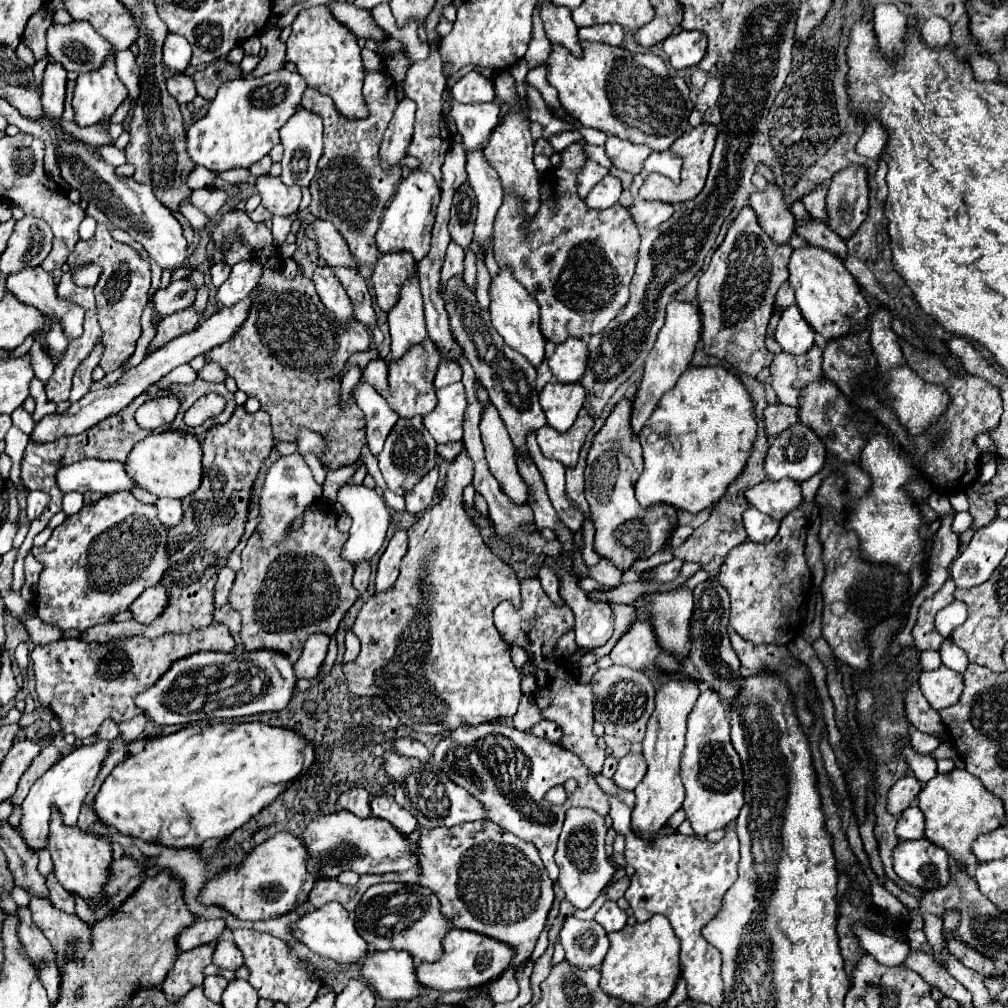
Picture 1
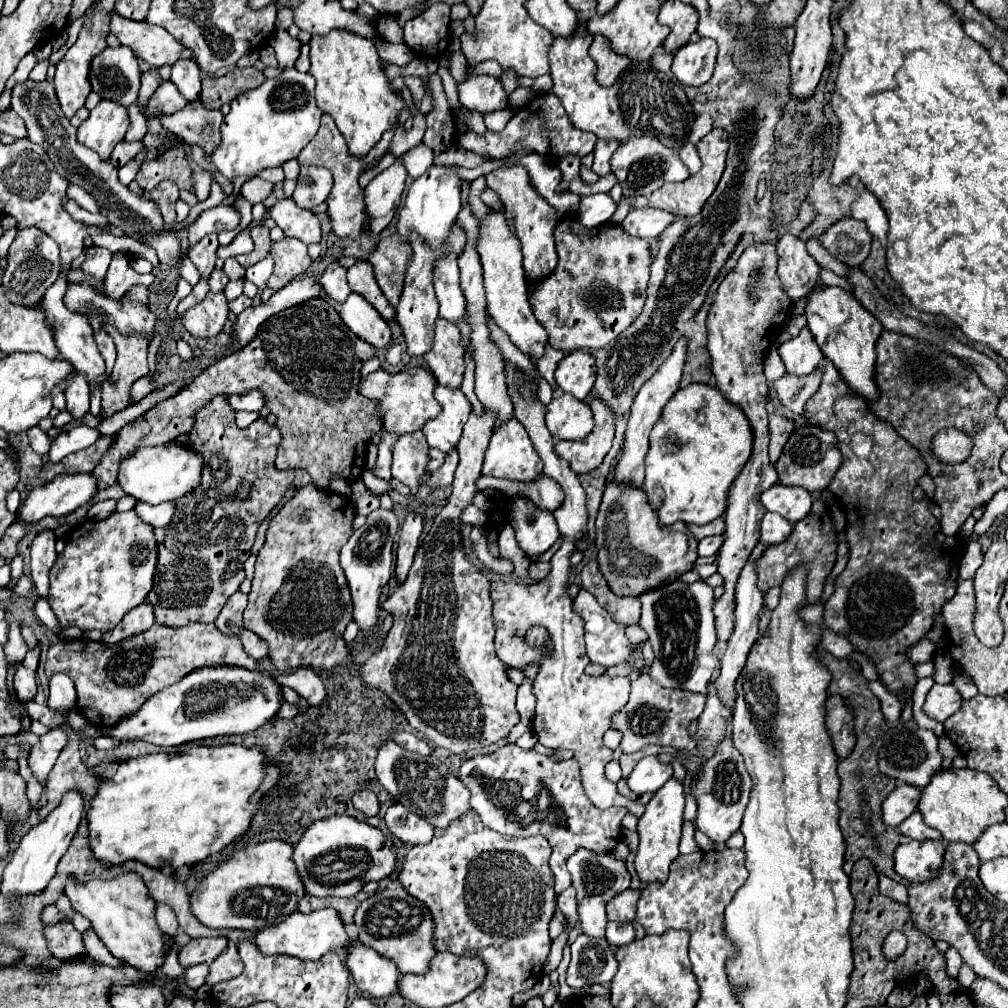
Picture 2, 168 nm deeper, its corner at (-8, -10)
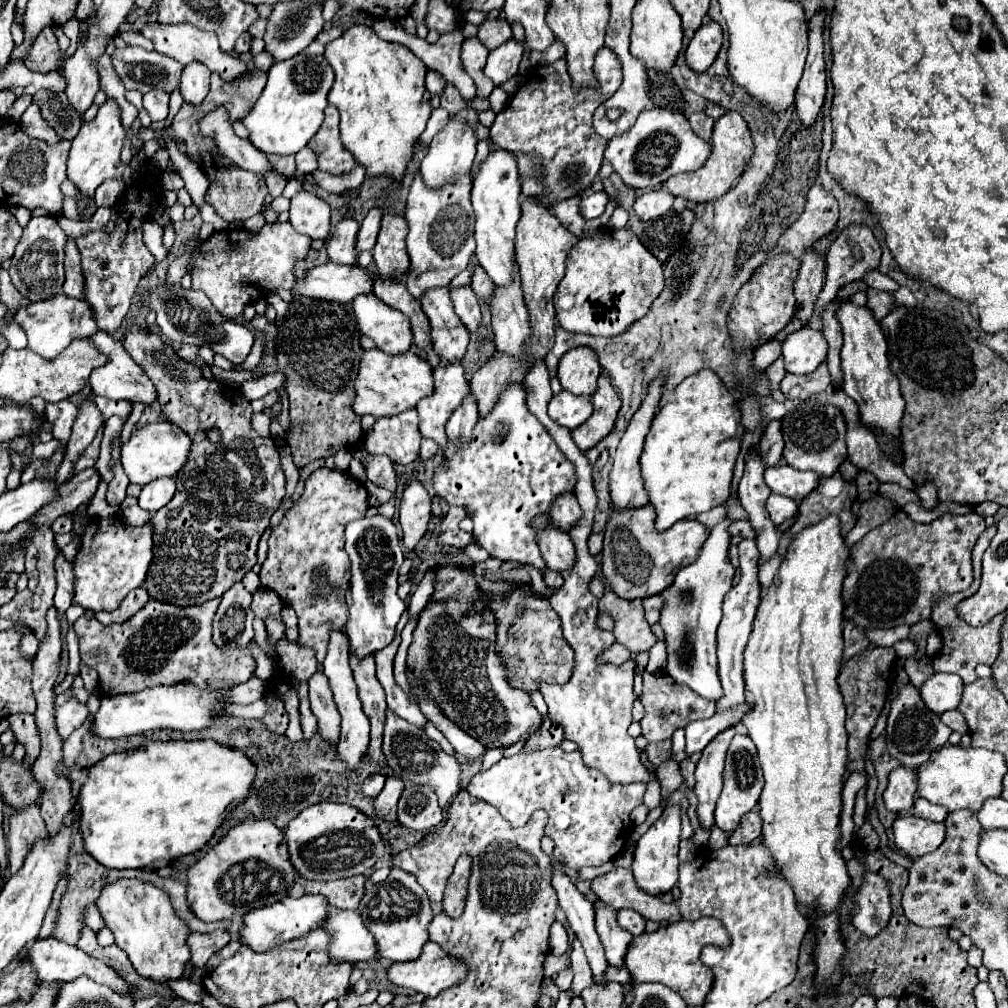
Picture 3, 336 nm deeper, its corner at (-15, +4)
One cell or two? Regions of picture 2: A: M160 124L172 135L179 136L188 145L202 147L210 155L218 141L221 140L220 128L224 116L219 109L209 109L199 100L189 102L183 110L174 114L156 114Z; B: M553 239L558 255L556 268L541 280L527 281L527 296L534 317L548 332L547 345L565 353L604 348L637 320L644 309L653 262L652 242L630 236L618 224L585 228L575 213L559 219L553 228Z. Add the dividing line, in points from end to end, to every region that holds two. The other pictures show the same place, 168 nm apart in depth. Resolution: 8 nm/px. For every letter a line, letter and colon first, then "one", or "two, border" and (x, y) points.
A: one
B: one

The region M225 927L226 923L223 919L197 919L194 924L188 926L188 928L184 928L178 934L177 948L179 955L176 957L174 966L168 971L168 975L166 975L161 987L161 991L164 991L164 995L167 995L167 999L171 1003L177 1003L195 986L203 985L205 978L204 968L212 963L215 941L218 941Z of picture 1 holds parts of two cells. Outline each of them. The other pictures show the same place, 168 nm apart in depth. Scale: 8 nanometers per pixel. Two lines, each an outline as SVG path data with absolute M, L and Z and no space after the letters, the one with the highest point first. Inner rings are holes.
M197 919L194 924L188 926L188 928L184 928L178 934L177 948L179 953L218 941L225 927L226 923L223 919Z
M215 942L179 953L168 971L161 991L171 1003L177 1003L195 986L203 985L204 968L212 963Z

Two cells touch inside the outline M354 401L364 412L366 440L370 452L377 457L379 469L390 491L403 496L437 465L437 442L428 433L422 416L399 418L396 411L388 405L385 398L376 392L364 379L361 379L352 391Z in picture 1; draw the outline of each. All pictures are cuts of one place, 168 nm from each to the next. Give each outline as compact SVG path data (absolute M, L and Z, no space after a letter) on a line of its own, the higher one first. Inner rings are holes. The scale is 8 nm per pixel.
M361 379L352 391L354 401L364 412L366 423L366 440L370 452L378 457L383 450L386 437L398 421L399 416L388 405L385 398L376 392L364 379Z
M422 416L412 418L399 418L386 437L383 450L380 451L377 460L385 483L390 491L403 496L407 491L420 481L430 470L435 469L437 465L437 442L432 435L428 433Z

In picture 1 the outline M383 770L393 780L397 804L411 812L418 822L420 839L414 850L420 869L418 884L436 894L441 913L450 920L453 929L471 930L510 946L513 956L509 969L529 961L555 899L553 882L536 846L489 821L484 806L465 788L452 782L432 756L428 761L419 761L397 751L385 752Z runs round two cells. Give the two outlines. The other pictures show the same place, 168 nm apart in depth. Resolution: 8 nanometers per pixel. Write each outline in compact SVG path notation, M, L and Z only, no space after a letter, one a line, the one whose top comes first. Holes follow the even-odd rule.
M397 751L385 752L383 770L394 783L394 798L397 804L412 813L418 822L418 828L451 827L463 822L487 819L487 811L476 798L462 786L457 786L448 774L441 770L431 756L428 761L403 756Z
M488 819L463 822L451 827L421 827L418 831L420 839L414 850L420 869L418 884L430 888L436 894L441 913L450 920L453 929L471 930L510 946L513 956L509 969L529 961L555 899L553 882L548 877L536 846L517 838Z

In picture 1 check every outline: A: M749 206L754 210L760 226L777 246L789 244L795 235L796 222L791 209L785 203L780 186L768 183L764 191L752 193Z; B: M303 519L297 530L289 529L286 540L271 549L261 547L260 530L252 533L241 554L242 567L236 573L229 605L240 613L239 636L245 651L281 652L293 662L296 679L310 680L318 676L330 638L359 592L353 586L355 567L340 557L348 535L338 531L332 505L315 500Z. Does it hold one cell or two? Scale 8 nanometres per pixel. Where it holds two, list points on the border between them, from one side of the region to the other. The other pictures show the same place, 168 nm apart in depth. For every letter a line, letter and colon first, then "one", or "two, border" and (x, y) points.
A: one
B: two, border (330, 636), (326, 633), (312, 633), (303, 643), (299, 657), (293, 662)

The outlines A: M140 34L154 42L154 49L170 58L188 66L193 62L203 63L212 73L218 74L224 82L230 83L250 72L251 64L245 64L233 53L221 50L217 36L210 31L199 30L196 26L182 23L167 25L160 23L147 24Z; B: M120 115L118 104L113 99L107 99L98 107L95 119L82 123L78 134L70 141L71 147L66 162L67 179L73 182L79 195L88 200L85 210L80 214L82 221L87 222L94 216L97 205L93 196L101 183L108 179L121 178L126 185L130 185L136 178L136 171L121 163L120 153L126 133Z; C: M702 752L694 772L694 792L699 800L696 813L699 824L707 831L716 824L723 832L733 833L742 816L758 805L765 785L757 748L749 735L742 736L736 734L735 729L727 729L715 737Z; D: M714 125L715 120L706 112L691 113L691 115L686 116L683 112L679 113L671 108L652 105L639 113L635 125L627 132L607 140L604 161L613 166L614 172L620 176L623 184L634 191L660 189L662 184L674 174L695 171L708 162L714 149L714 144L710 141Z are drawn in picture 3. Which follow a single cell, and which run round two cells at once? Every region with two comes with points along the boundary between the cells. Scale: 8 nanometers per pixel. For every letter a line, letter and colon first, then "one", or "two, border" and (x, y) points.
A: one
B: one
C: two, border (736, 734), (730, 740), (725, 755), (723, 784), (713, 810), (713, 819), (716, 823)
D: two, border (687, 116), (690, 127), (699, 136), (709, 141)

